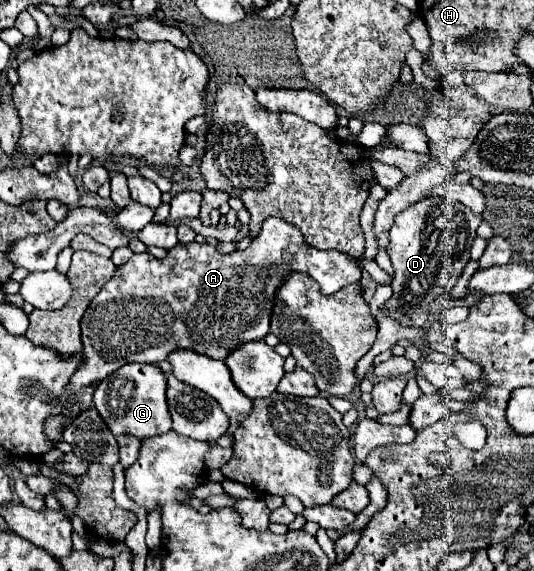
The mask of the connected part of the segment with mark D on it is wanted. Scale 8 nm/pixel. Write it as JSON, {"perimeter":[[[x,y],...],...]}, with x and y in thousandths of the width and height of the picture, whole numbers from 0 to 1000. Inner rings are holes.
{"perimeter":[[[826,343],[792,347],[781,357],[770,357],[758,371],[743,375],[725,431],[725,445],[732,448],[740,473],[736,518],[713,543],[725,539],[725,553],[743,557],[751,567],[788,574],[803,557],[807,529],[852,501],[856,487],[841,476],[841,469],[852,462],[852,455],[878,452],[890,403],[901,385],[901,378],[878,371],[878,364],[871,364],[863,354],[833,350]]]}

